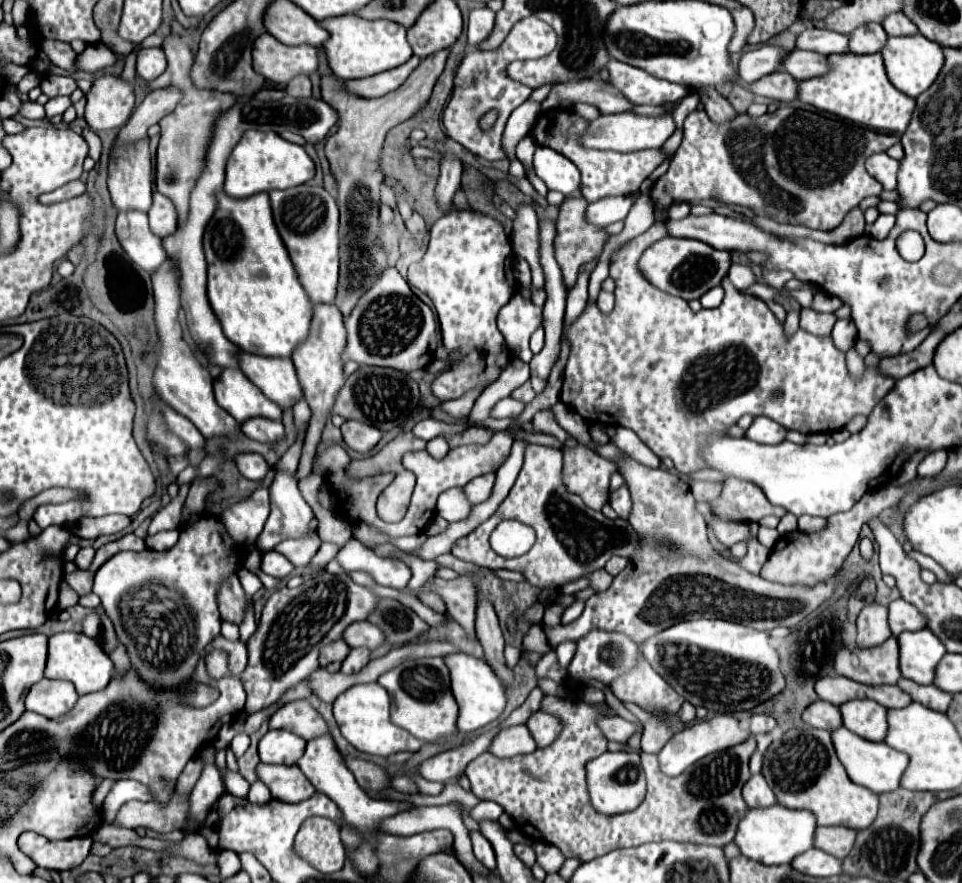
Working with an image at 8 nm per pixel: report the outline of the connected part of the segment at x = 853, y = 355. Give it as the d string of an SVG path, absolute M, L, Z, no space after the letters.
M852 347L848 353L846 353L846 363L848 363L848 371L852 377L860 377L862 371L864 371L864 357L858 355L856 347Z

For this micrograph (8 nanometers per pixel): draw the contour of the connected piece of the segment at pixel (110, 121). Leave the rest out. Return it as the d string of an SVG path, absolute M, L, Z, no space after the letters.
M112 75L96 79L86 97L84 119L96 133L126 125L134 109L134 87Z

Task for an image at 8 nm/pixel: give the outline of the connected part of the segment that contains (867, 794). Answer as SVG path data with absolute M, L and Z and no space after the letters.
M814 727L786 731L780 739L772 741L768 751L764 753L762 775L766 777L780 805L816 813L818 825L866 829L876 819L878 795L848 779L844 765L836 757L828 731Z

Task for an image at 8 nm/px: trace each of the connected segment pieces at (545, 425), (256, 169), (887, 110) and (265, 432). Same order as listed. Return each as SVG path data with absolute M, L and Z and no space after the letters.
M552 407L540 409L540 411L534 415L532 425L534 425L534 433L548 433L548 435L558 437L560 441L566 441L566 437L568 437L568 433L558 425L558 421L556 421L556 417L554 417L554 413L552 413Z
M248 131L232 149L232 155L226 163L226 181L224 193L230 197L250 197L262 191L272 189L288 189L302 185L314 177L314 161L308 157L304 147L282 139L276 133L262 133L262 131Z
M882 53L828 55L828 61L832 65L830 73L826 73L824 77L800 81L800 91L798 91L800 101L810 103L820 111L828 111L842 119L870 127L874 131L900 133L900 135L904 133L906 125L912 119L912 109L916 107L916 101L904 95L902 91L898 91L890 83L882 61Z
M252 417L242 423L242 431L250 439L256 439L262 443L272 443L284 435L284 425L282 425L282 421L272 421L268 417Z

